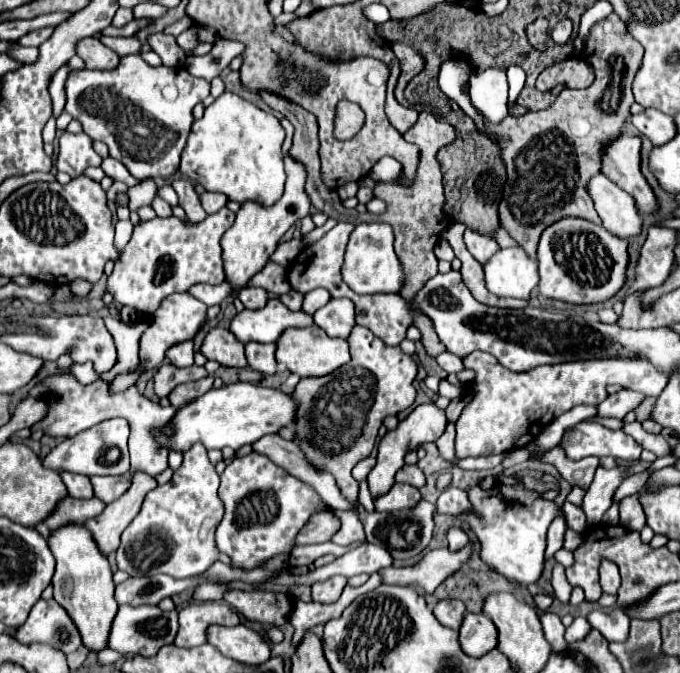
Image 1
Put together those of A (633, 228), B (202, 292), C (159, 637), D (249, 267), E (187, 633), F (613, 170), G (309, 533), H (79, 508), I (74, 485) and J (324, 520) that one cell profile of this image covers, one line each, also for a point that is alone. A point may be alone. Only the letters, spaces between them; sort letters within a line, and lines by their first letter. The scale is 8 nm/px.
A
B
C
D
E
F
G J
H
I

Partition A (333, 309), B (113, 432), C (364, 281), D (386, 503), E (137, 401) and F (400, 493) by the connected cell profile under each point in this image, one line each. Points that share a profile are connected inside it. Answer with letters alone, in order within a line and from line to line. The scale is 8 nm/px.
A
B
C
D F
E

